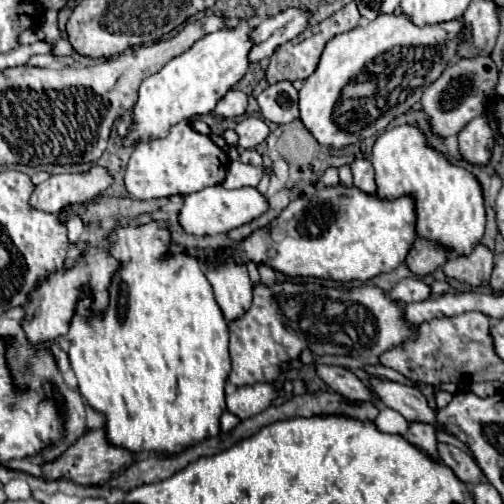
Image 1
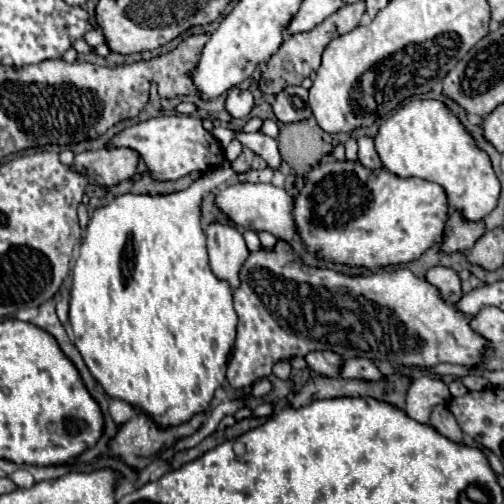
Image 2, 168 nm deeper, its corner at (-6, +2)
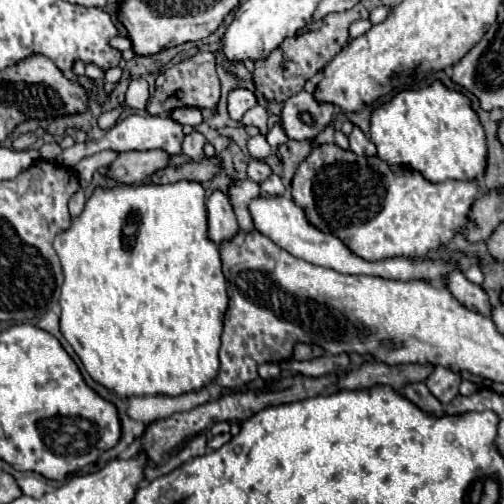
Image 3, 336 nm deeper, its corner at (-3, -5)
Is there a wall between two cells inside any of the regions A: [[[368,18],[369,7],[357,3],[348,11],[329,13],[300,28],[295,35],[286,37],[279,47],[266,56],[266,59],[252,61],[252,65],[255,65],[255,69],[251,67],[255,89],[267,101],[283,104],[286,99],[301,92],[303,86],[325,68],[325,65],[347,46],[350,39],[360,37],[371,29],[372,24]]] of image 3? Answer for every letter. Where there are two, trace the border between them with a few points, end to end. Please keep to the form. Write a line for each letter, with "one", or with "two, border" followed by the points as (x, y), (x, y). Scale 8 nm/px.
A: two, border (367, 20), (355, 20), (348, 27), (347, 32), (350, 38)

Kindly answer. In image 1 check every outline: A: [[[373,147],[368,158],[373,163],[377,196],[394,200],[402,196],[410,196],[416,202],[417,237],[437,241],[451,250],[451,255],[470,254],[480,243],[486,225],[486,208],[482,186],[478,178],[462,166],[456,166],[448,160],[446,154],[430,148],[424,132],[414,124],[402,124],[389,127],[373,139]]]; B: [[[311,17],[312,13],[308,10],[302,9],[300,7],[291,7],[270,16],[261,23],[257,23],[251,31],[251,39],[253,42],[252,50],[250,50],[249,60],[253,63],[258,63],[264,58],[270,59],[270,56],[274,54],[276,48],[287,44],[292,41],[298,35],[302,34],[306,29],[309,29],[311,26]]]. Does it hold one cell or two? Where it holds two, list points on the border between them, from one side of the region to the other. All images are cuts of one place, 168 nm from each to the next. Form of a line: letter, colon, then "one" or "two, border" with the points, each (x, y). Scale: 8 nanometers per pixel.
A: one
B: one

